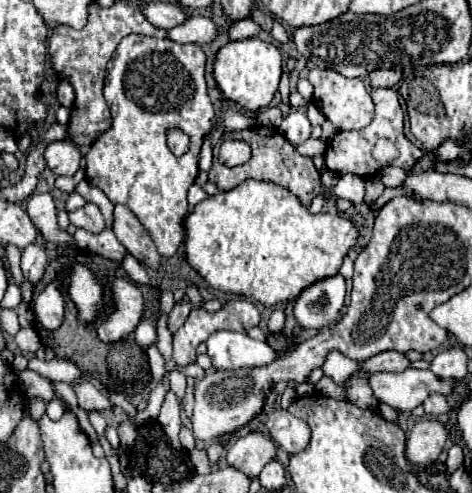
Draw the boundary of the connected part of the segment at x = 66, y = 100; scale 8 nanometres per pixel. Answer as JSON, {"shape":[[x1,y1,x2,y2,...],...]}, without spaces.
{"shape":[[60,82,56,96,58,96,60,104,62,104,62,106,66,106,66,108,70,108,70,106,72,106,72,102,74,102,74,90,72,90,72,86,70,86,68,82]]}

